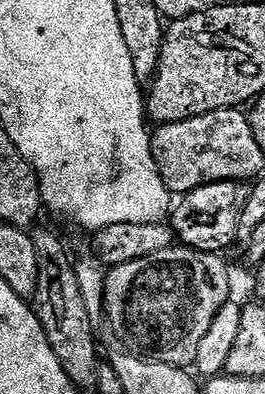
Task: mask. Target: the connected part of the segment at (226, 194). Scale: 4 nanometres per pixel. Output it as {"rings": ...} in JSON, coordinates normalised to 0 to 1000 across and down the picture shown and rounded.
{"rings":[[[826,459],[774,467],[694,495],[657,520],[638,548],[638,571],[660,591],[664,612],[687,627],[747,640],[853,642],[853,629],[872,617],[891,617],[902,596],[902,566],[925,533],[932,490],[936,480],[906,459]]]}

